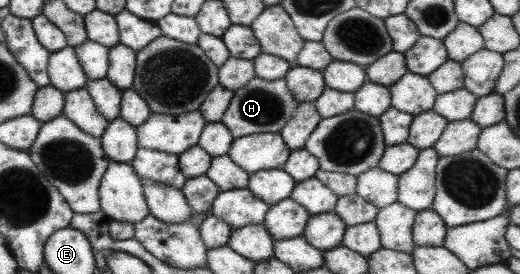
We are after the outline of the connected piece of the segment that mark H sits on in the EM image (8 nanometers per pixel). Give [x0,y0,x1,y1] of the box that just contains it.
[219,76,298,138]

